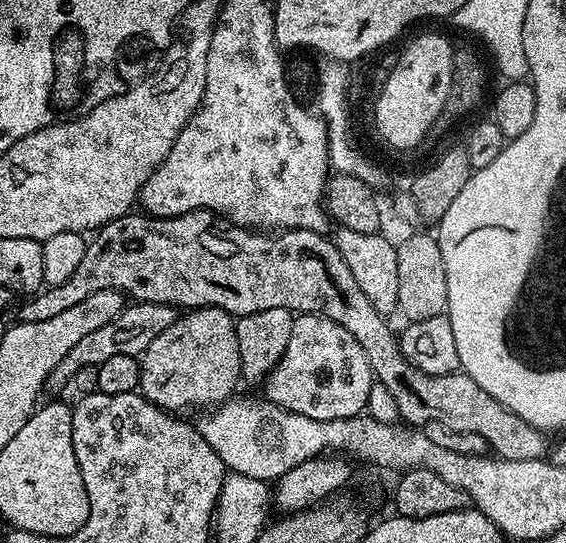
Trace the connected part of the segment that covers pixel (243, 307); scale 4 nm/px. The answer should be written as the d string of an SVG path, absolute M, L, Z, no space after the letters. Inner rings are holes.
M190 211L168 219L156 219L146 213L135 214L122 215L98 228L93 235L95 240L92 238L88 242L85 257L81 257L81 265L77 265L76 271L69 276L69 281L56 287L44 286L38 293L32 294L28 298L31 300L23 308L22 306L18 308L18 311L20 310L18 322L50 321L52 317L65 313L65 309L85 301L85 297L101 293L101 289L120 291L124 297L136 303L160 303L176 309L220 307L232 317L261 313L261 309L285 309L301 315L325 317L349 329L357 345L365 349L372 376L378 383L385 385L389 393L393 393L400 420L404 424L440 423L451 431L460 431L463 435L476 435L477 438L484 439L492 447L490 450L500 459L529 461L544 458L548 454L548 436L533 425L521 421L521 417L505 409L501 401L489 397L489 393L485 393L485 389L481 389L477 381L462 373L431 376L415 368L402 355L398 334L395 331L391 332L390 325L383 320L386 318L380 311L373 309L369 297L361 293L353 273L349 273L349 265L345 265L345 257L341 257L334 242L326 234L283 229L278 232L279 239L274 239L271 236L274 234L260 233L255 229L237 227L233 223L220 221L213 211Z

